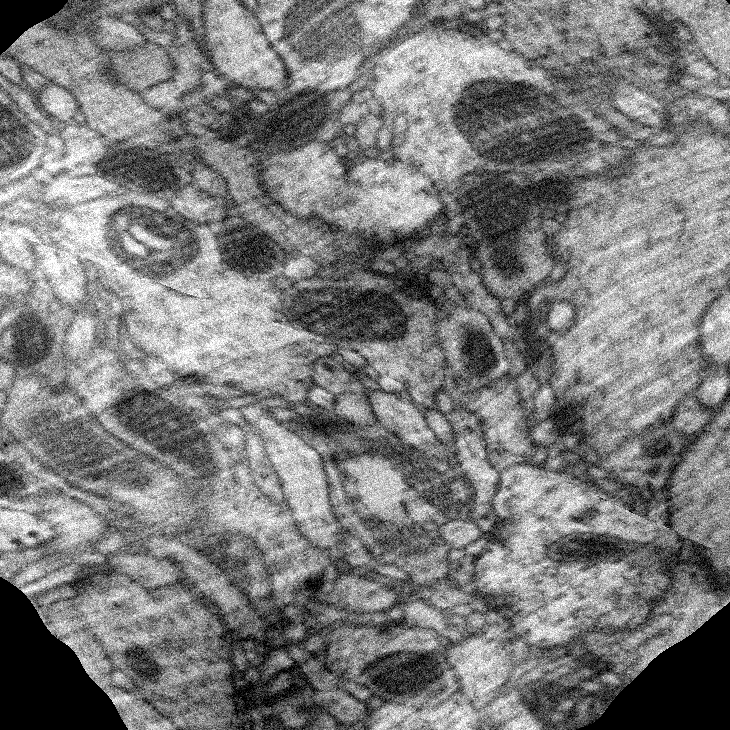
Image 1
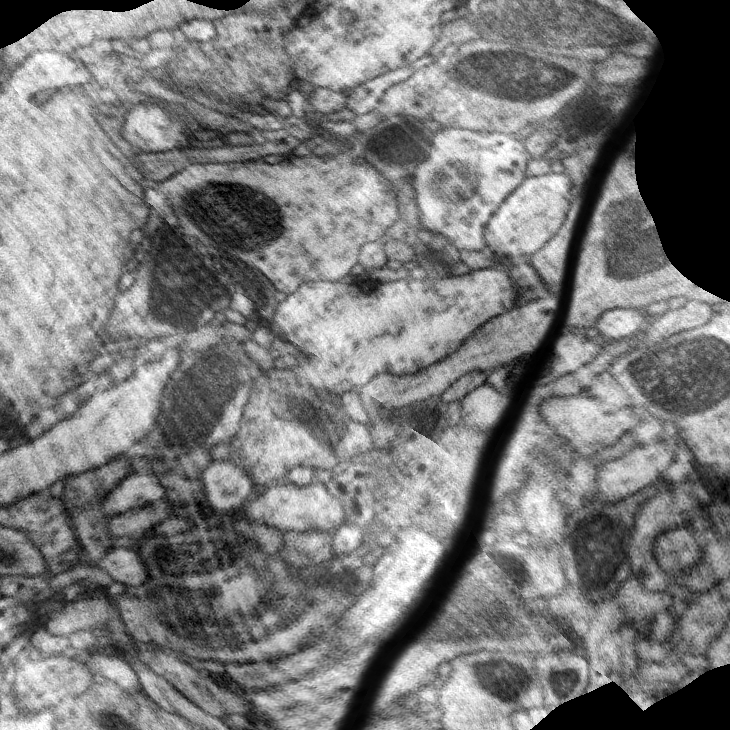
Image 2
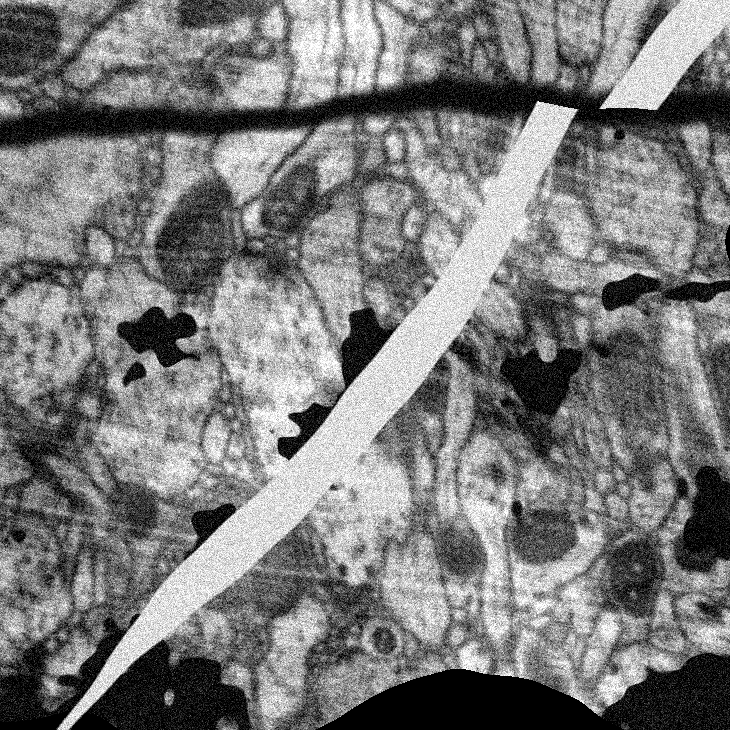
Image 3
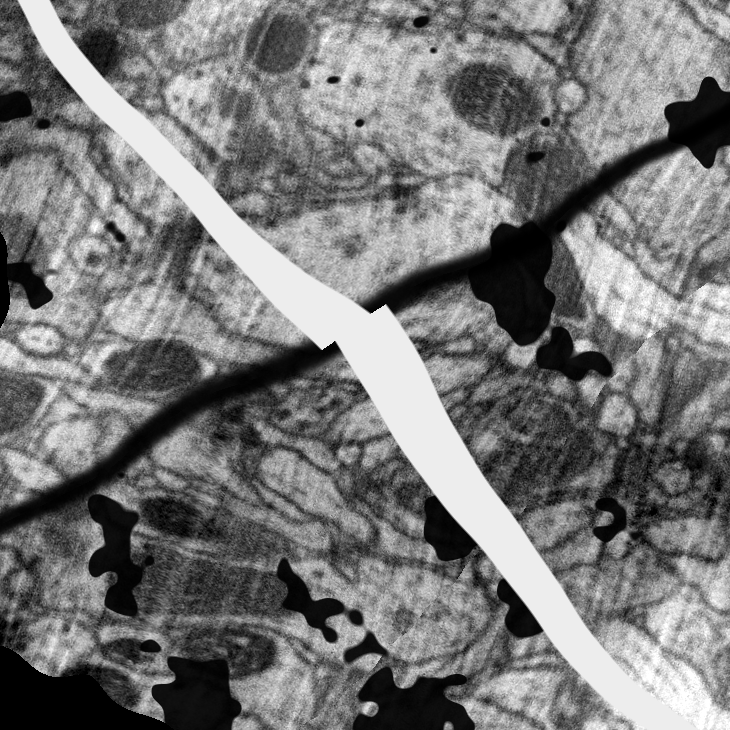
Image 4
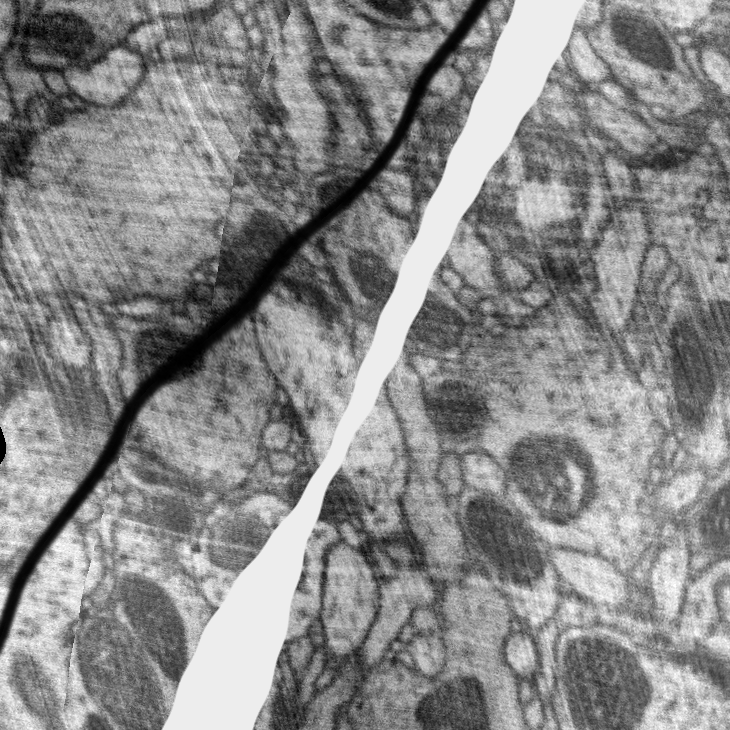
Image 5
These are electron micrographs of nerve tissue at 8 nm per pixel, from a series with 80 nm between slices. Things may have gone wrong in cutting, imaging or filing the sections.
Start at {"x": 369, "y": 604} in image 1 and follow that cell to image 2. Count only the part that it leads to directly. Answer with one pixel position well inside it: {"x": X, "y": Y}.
{"x": 209, "y": 696}

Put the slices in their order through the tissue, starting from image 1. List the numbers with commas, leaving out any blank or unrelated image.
1, 5, 2, 4, 3

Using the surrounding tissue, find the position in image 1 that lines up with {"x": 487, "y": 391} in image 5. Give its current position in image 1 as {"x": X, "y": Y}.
{"x": 235, "y": 281}

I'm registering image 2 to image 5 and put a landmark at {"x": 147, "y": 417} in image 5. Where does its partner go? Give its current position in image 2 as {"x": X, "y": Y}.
{"x": 292, "y": 174}

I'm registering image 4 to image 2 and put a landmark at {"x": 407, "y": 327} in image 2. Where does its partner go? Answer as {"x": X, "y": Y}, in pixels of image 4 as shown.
{"x": 379, "y": 254}

